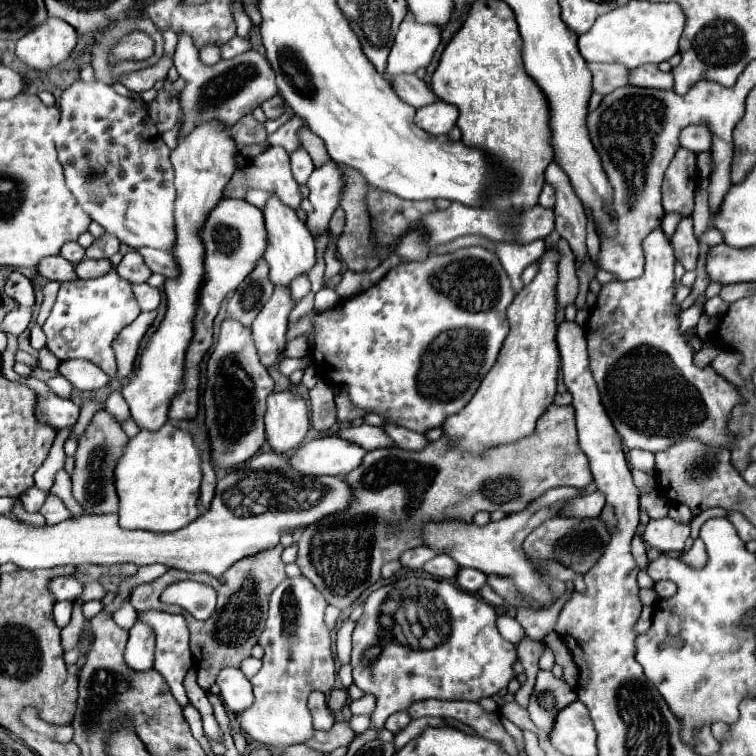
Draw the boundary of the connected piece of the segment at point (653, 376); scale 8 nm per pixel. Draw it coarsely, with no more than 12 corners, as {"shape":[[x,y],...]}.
{"shape":[[674,250],[604,284],[590,370],[628,448],[724,436],[740,394],[678,332]]}

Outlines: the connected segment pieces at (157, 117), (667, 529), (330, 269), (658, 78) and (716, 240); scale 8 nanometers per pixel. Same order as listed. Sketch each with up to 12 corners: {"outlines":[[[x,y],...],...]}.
{"outlines":[[[168,92],[148,104],[160,134],[178,122],[180,104]],[[670,516],[650,520],[644,532],[648,546],[660,552],[682,552],[690,524]],[[334,246],[326,250],[324,288],[340,272],[340,260]],[[656,64],[630,70],[630,84],[644,88],[674,88],[672,72]],[[708,228],[700,238],[700,244],[716,246],[722,244],[720,232]]]}

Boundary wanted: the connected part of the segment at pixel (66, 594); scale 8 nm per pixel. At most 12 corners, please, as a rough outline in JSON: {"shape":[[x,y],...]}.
{"shape":[[74,576],[54,578],[50,590],[56,600],[72,602],[84,584]]}

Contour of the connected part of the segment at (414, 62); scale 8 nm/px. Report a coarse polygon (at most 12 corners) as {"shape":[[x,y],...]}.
{"shape":[[408,10],[390,50],[386,72],[428,66],[440,44],[436,24]]}

